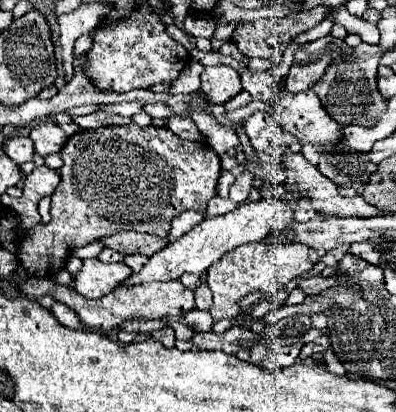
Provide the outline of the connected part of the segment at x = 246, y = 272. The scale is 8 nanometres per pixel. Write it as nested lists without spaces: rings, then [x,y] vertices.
[[[251,243],[251,245],[239,245],[231,253],[223,257],[223,261],[215,263],[211,269],[207,269],[207,283],[213,291],[213,305],[209,309],[211,317],[215,321],[219,319],[235,319],[241,313],[239,301],[255,291],[261,291],[265,295],[275,293],[277,289],[285,287],[291,279],[309,273],[315,267],[309,259],[309,249],[299,243]]]

